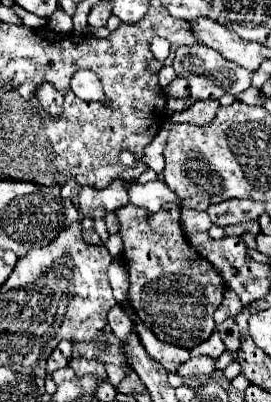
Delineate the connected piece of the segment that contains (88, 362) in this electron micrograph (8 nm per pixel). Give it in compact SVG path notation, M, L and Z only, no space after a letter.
M76 357L76 359L70 359L68 365L78 373L94 373L94 375L100 375L104 377L104 365L100 361L92 361L92 359L84 359L84 357Z

